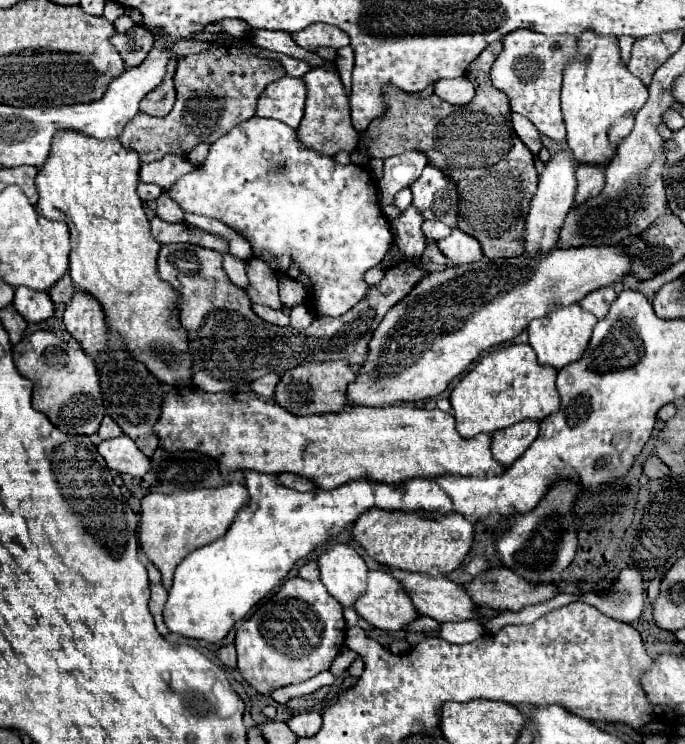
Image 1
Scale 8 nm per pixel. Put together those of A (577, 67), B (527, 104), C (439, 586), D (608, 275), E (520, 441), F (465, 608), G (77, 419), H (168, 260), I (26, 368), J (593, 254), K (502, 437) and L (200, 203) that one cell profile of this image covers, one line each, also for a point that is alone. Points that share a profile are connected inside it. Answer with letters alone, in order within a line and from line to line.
A
B
C F
D J
E K
G I
H
L

